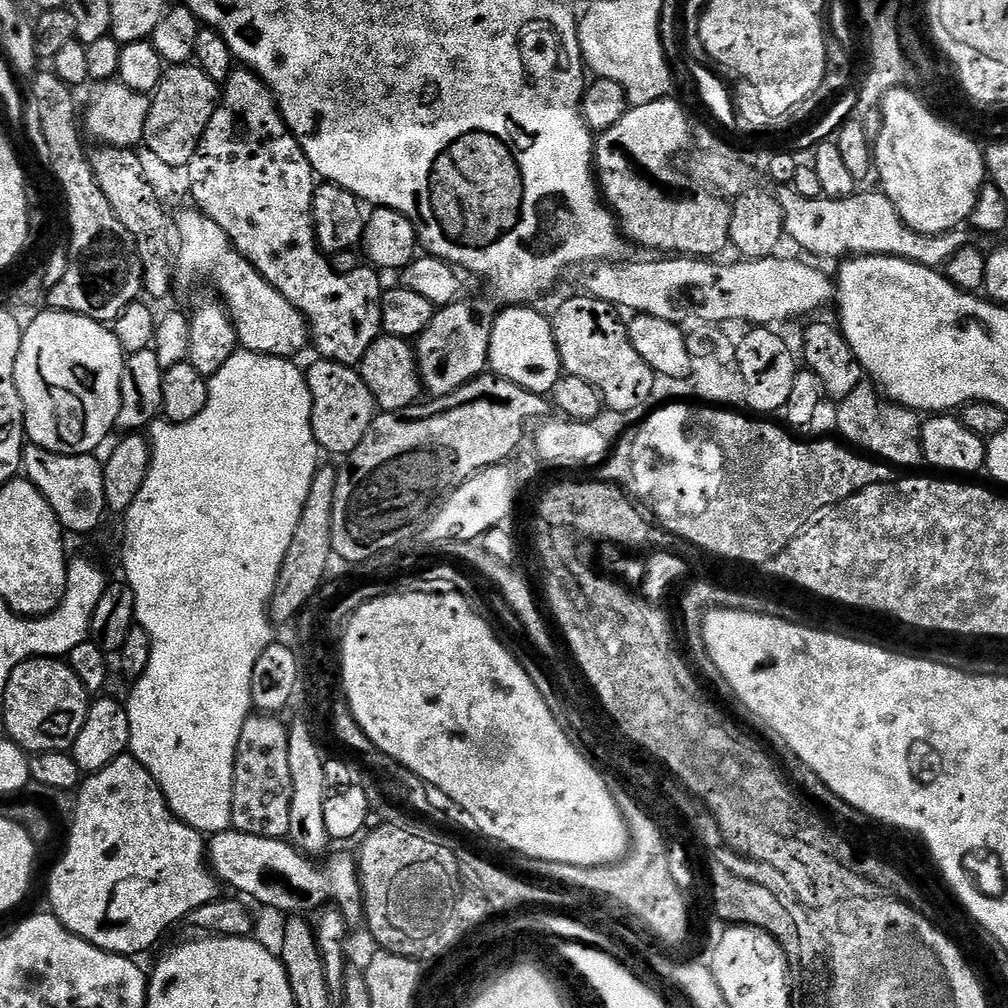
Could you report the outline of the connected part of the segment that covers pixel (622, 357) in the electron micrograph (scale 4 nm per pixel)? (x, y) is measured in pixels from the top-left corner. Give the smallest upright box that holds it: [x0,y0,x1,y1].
[550,295,658,412]

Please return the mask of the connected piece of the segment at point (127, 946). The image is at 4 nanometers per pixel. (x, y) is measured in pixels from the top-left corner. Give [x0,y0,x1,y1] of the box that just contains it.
[48,754,218,957]

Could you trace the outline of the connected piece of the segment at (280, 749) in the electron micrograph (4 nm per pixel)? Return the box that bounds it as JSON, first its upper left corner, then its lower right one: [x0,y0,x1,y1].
[232,714,290,839]

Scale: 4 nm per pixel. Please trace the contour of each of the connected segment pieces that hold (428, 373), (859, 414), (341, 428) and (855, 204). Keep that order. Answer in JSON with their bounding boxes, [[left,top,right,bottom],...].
[[415,300,494,396],[835,382,924,470],[306,360,378,458],[778,187,969,269]]

